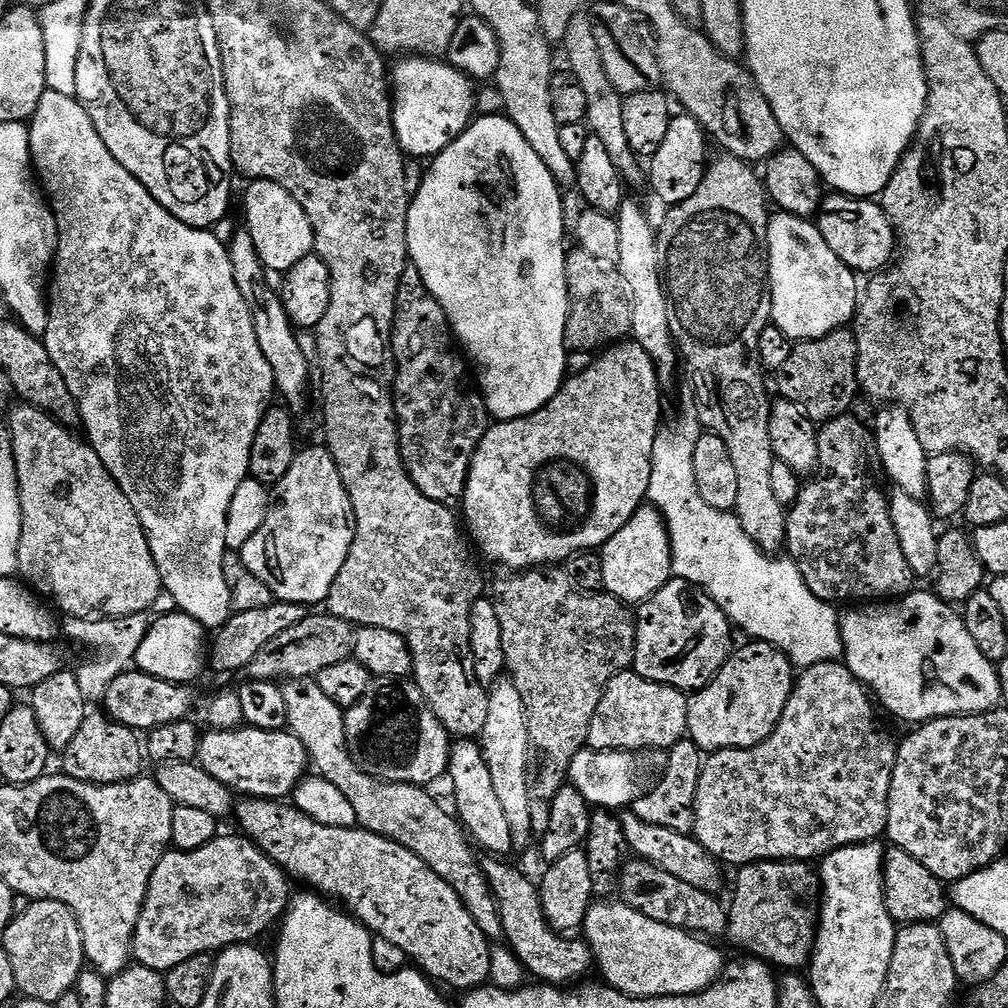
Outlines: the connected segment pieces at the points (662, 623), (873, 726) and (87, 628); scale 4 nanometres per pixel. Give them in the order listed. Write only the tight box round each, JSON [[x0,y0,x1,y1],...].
[[634,580,734,694],[692,660,897,866],[61,592,177,704]]

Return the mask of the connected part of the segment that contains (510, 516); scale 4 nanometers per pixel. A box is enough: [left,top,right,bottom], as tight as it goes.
[462,342,662,570]

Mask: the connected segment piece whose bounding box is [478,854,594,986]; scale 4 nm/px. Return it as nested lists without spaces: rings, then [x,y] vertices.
[[[484,854],[478,861],[498,904],[504,931],[503,943],[522,962],[525,973],[529,977],[536,976],[532,978],[537,981],[557,986],[572,986],[583,981],[587,977],[584,975],[594,968],[592,951],[583,939],[565,938],[546,922],[537,881],[519,872],[514,865],[507,864],[507,859]]]

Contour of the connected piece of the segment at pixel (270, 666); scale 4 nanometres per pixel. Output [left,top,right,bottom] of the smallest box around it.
[246,614,356,682]

